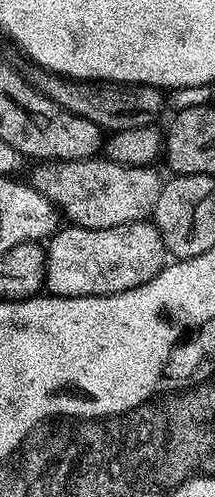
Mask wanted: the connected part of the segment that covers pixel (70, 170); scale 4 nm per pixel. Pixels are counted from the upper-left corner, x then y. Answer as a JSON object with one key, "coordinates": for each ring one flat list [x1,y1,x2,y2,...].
{"coordinates":[[105,158,88,160,55,160,47,163,32,179,34,191,41,196,47,196,61,213,70,218,71,225,80,228,111,228,121,224,134,224,137,220,153,217,156,202,160,202,160,194,164,183,163,177,158,177,153,167,137,168,124,166]]}

